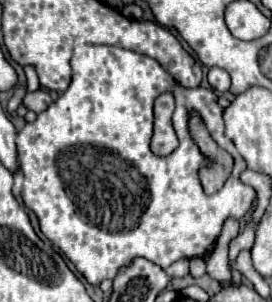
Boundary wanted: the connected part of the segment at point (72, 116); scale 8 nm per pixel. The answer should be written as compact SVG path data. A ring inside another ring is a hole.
M90 45L90 47L84 47L80 51L74 51L72 55L72 83L68 85L68 89L42 113L38 113L38 119L34 123L26 123L24 129L18 133L16 137L16 147L18 147L18 163L20 163L20 169L24 173L24 189L22 189L22 199L24 199L24 205L28 209L32 209L40 221L40 231L76 265L76 269L86 277L88 283L92 285L98 285L102 279L114 279L114 275L118 273L118 269L122 265L128 265L134 257L144 257L152 263L156 263L158 267L166 269L168 265L172 265L174 261L178 259L196 259L196 257L202 257L206 255L206 251L212 249L212 245L218 241L220 233L222 233L222 227L226 223L226 219L234 217L236 221L240 221L254 205L256 201L256 191L250 187L250 185L244 185L240 181L240 175L242 171L246 169L246 161L242 159L242 155L238 155L238 149L234 147L234 141L228 139L224 135L224 123L222 123L222 107L218 105L218 97L212 89L204 89L204 87L196 87L196 89L188 89L188 87L182 87L158 61L146 57L146 55L140 55L136 51L128 51L128 49L122 49L122 47L108 47L108 45ZM166 91L172 91L174 95L174 101L176 101L176 111L172 115L172 125L174 125L174 131L178 135L178 149L174 149L168 157L156 157L152 151L150 151L150 137L152 137L152 125L154 125L154 99ZM196 111L200 113L208 133L212 135L212 139L222 147L226 149L232 157L234 157L234 171L232 171L232 183L226 183L220 191L216 191L214 195L206 195L202 185L200 185L200 177L198 177L198 171L202 167L208 165L208 159L206 155L198 149L196 141L192 139L190 135L190 129L188 129L188 121L190 121L190 113Z

